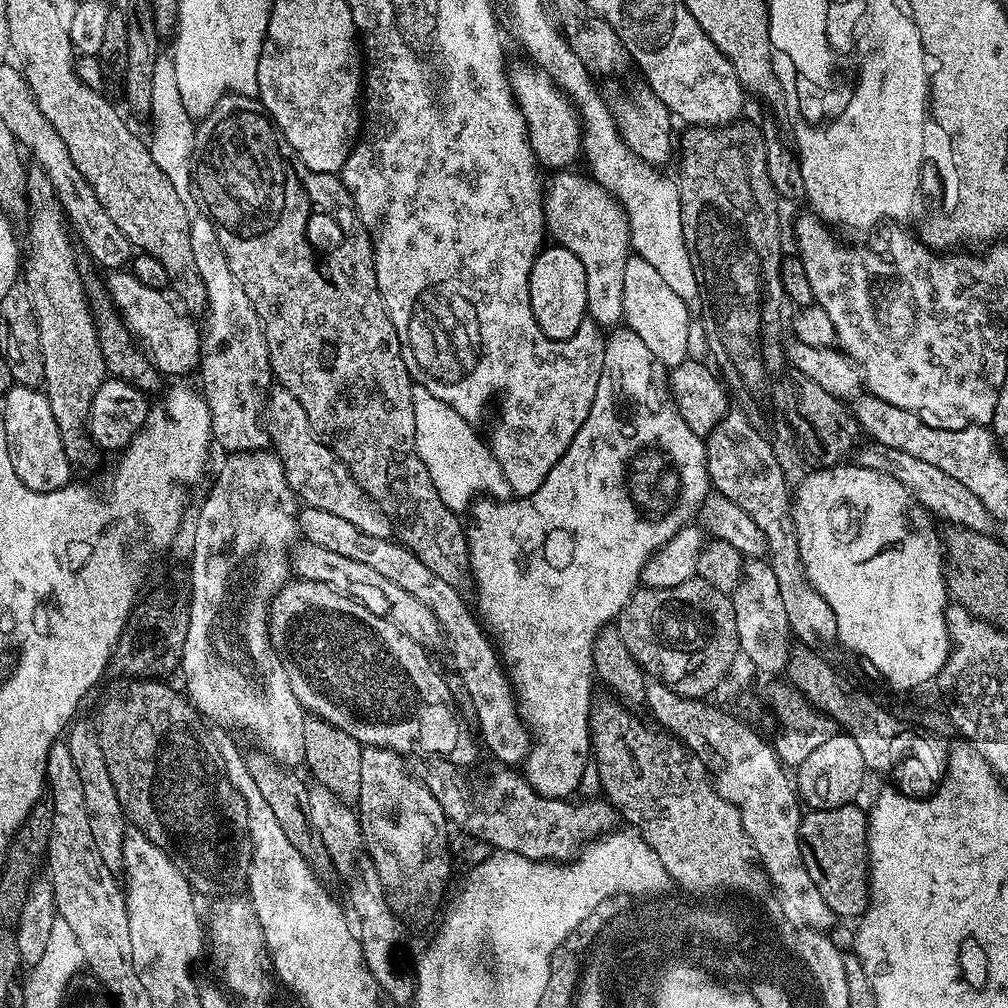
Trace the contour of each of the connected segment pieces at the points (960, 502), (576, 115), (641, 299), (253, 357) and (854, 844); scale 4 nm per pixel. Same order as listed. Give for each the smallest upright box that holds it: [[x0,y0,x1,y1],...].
[[854,442,990,534],[508,62,582,170],[622,255,690,370],[190,215,274,454],[800,802,870,918]]

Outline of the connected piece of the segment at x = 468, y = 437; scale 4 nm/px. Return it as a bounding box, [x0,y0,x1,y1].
[412,386,513,514]

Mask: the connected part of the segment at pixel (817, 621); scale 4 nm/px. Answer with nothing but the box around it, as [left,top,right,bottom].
[706,410,838,650]

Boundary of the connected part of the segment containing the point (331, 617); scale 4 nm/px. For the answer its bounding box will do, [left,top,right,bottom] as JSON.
[268,578,478,770]

